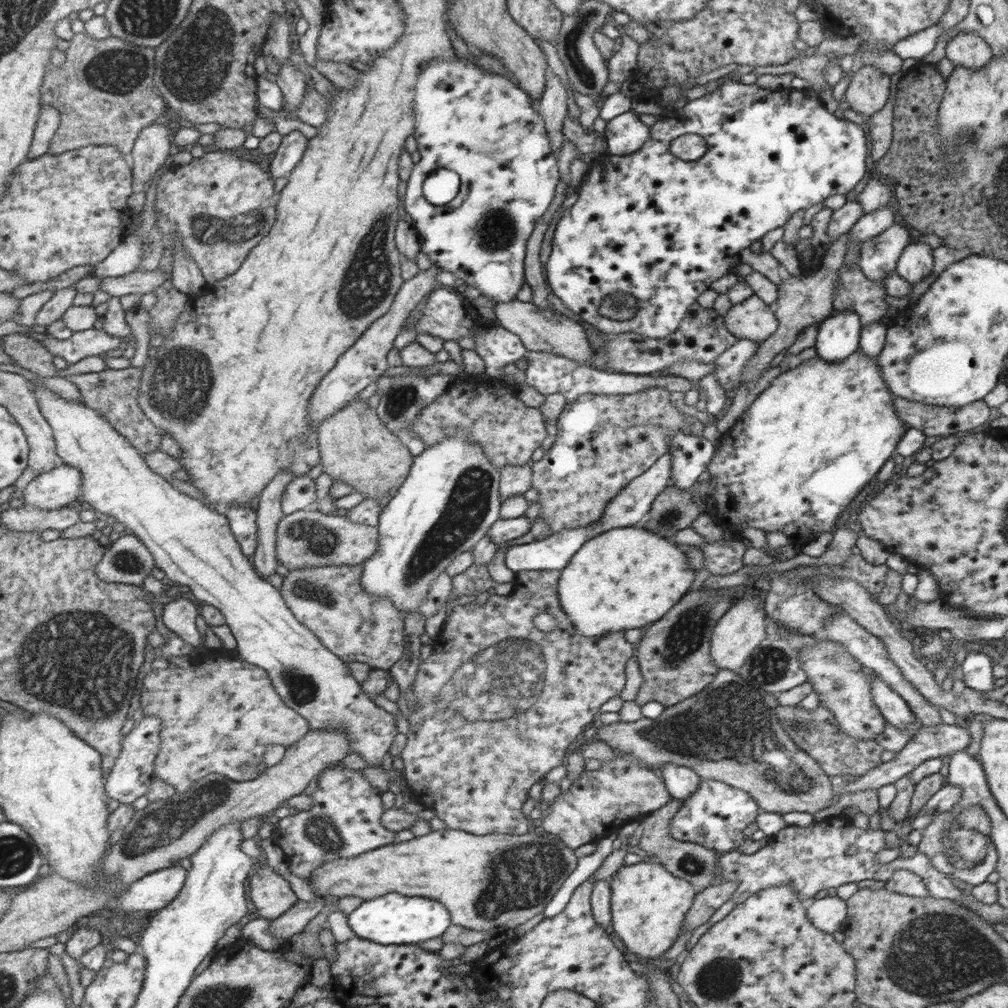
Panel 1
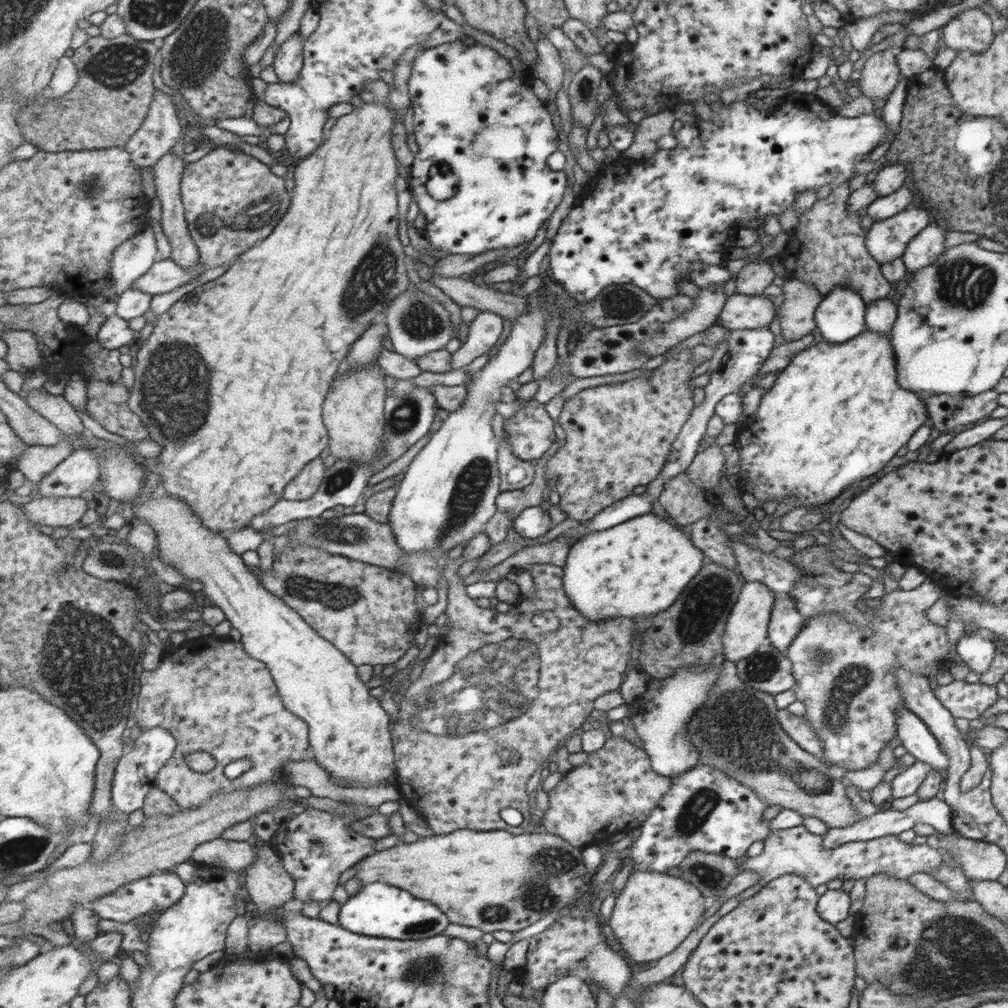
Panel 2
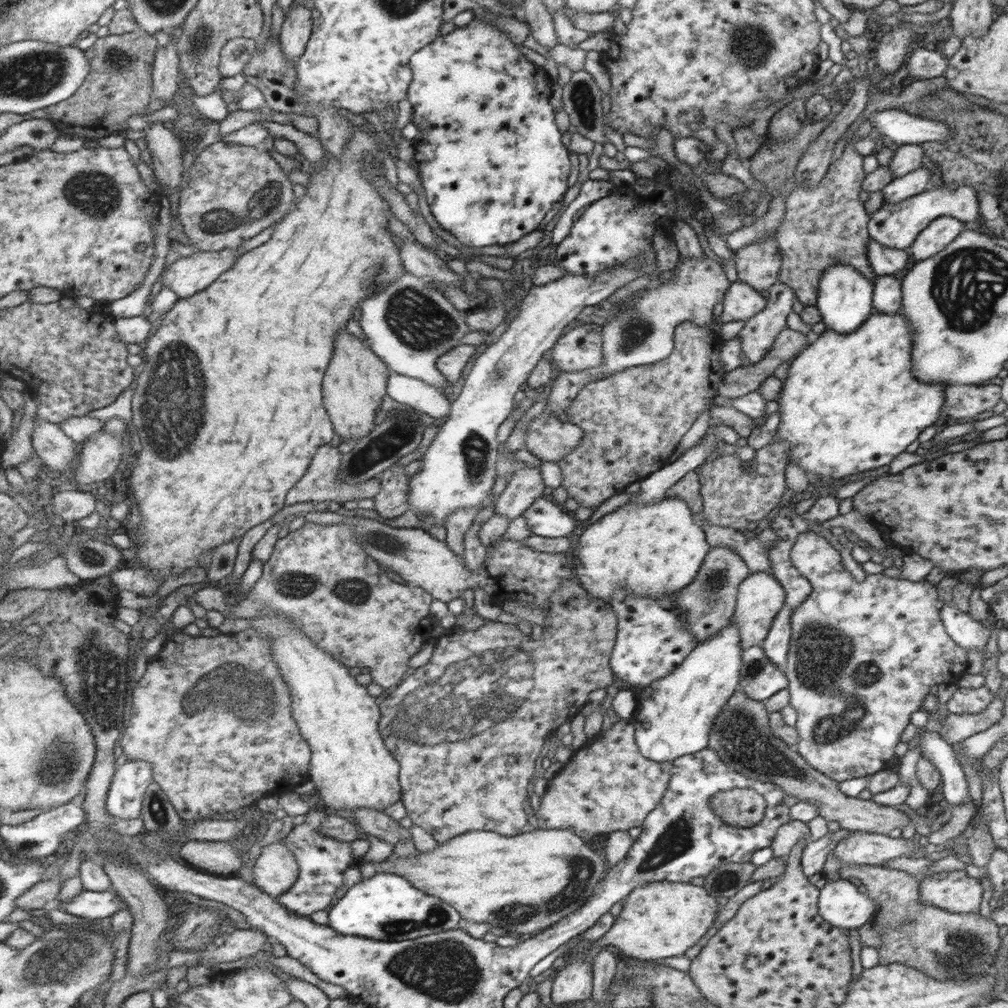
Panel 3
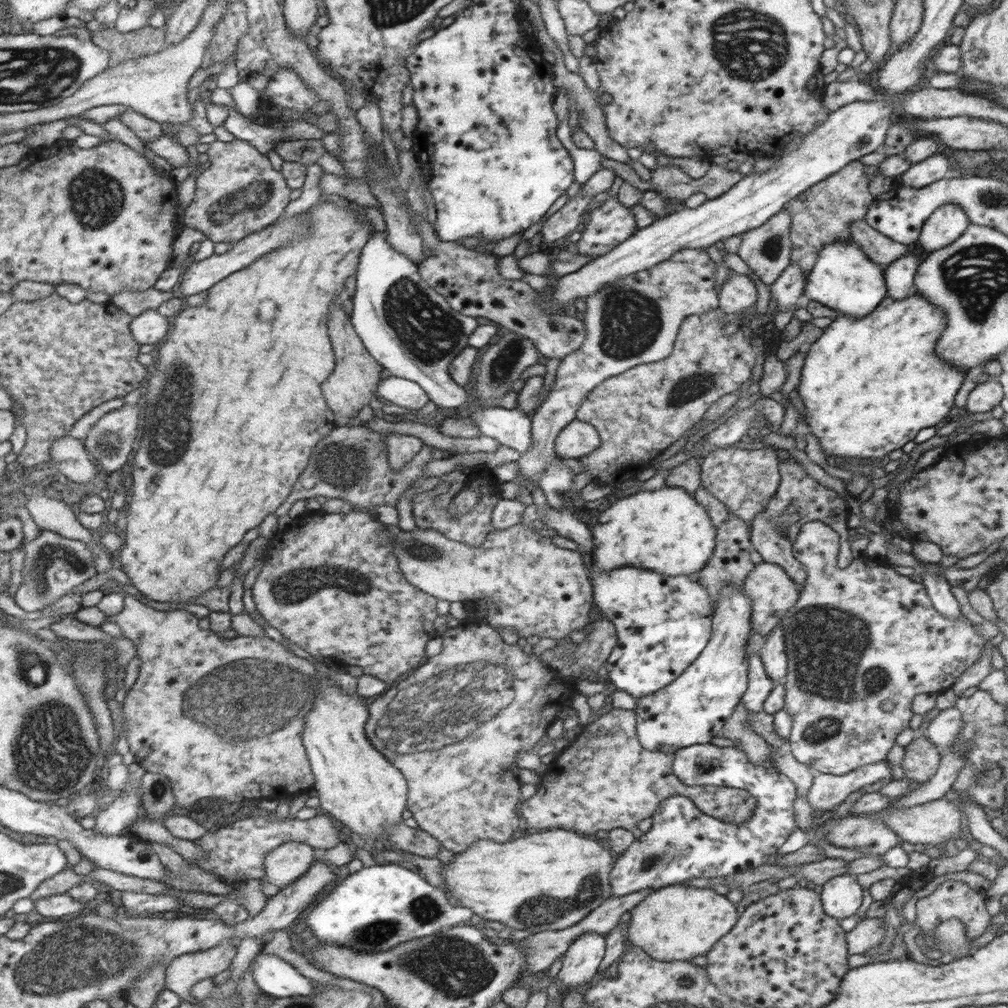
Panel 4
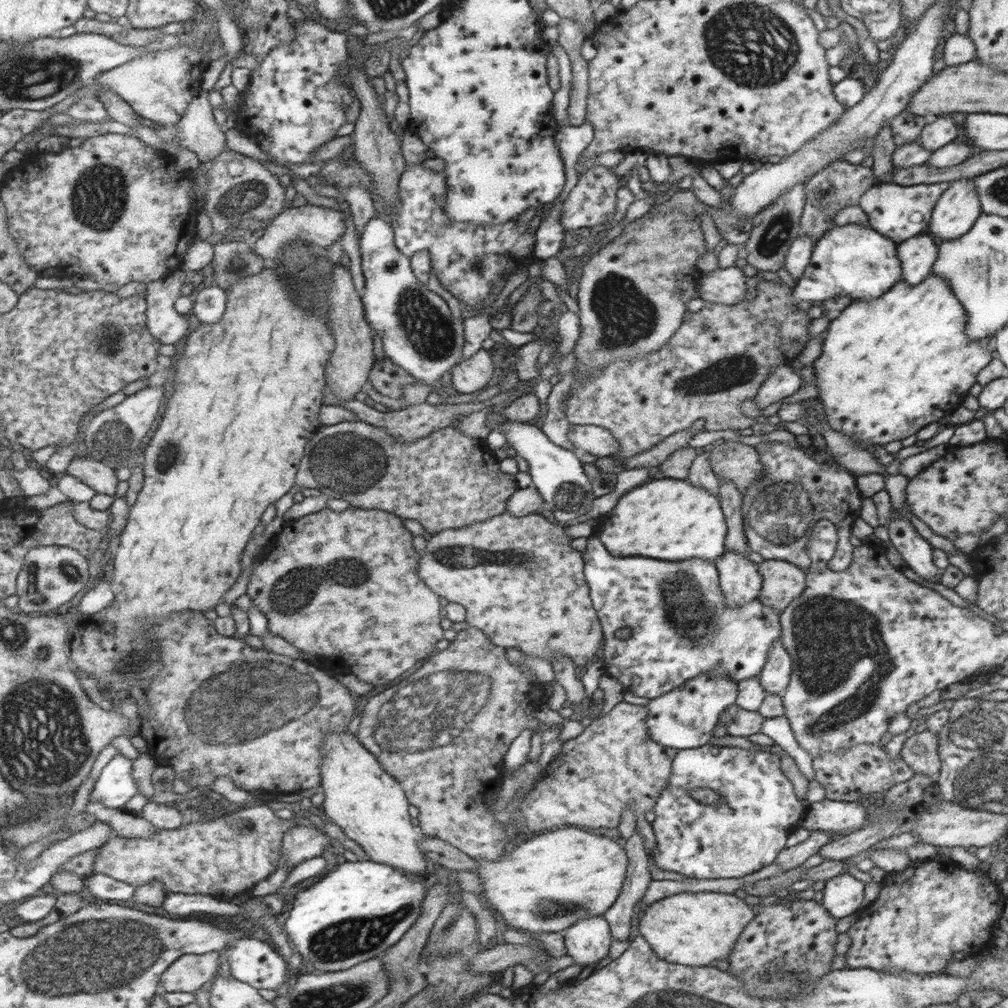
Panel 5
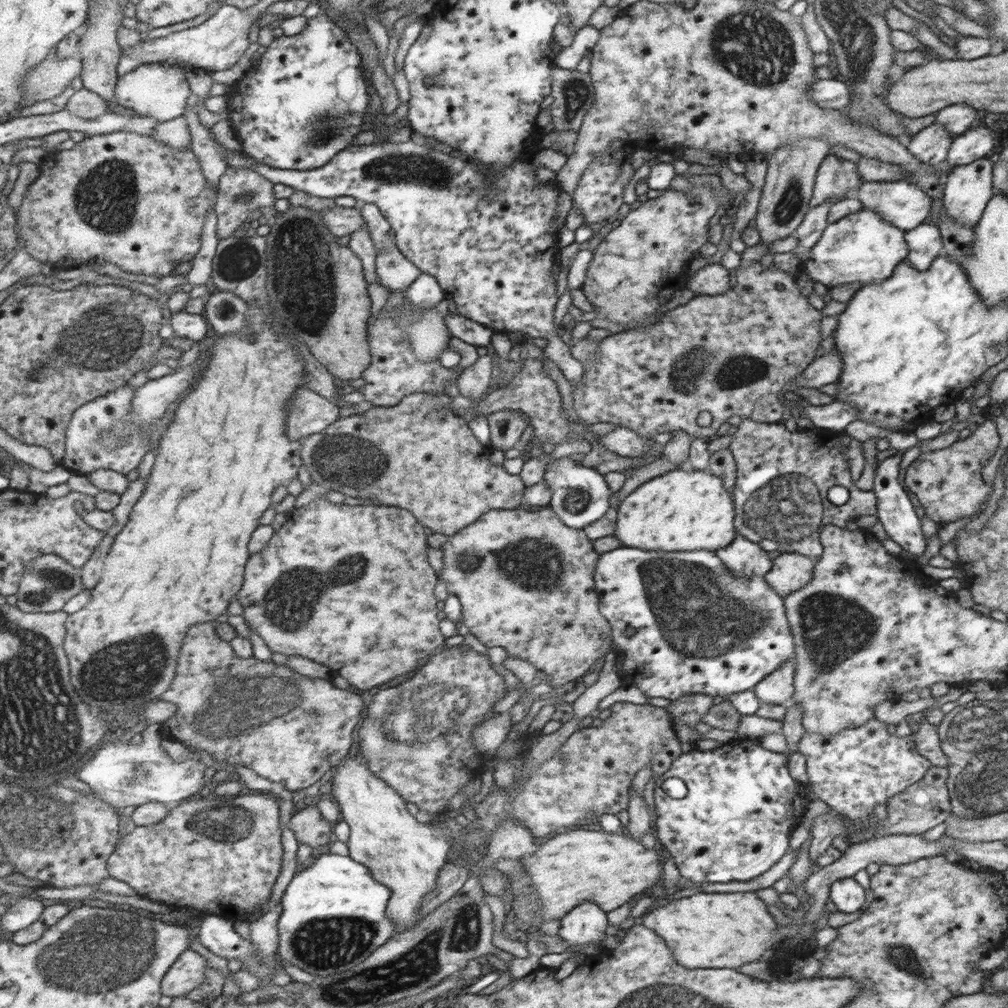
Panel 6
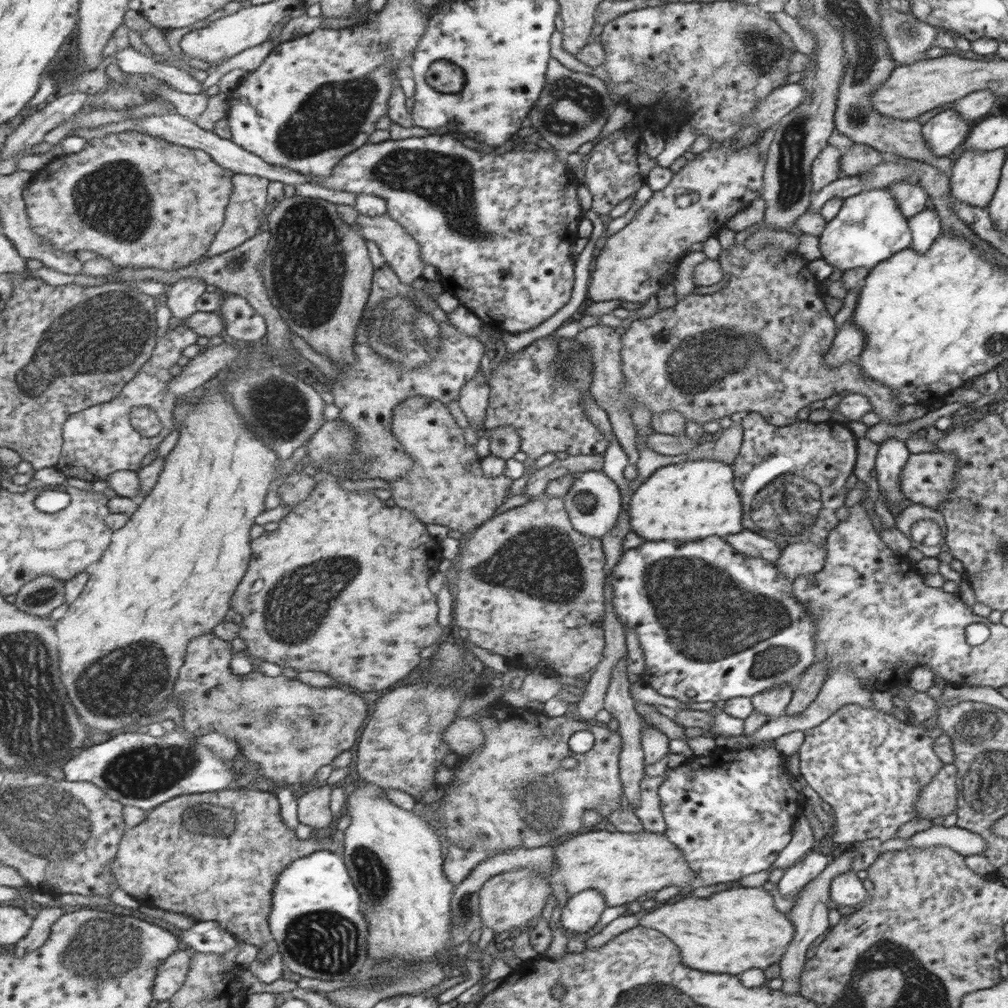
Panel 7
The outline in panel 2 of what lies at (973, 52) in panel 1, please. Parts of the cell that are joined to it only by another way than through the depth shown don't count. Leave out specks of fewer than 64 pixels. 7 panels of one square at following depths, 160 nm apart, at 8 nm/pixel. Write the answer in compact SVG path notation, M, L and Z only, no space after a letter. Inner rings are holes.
M963 10L939 29L940 46L957 52L983 52L990 47L991 20L981 10Z

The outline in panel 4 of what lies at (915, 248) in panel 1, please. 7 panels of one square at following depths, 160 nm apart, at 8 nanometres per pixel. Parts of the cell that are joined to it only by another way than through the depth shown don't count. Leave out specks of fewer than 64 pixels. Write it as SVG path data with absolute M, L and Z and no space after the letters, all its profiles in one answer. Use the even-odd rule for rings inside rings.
M943 204L921 227L919 246L925 252L938 251L961 238L969 224L968 216L958 204Z

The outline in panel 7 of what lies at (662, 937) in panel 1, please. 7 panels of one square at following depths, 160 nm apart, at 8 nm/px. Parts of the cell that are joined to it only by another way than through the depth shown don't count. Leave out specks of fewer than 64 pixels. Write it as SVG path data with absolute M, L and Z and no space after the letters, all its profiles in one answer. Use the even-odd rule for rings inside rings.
M733 887L711 894L707 898L685 898L675 904L665 904L644 914L637 921L638 925L653 928L663 932L663 936L671 936L679 948L683 948L683 964L687 968L695 968L701 972L727 972L741 974L749 968L763 971L769 964L777 963L783 956L791 940L793 940L793 925L784 914L773 908L771 896L761 890L761 887Z

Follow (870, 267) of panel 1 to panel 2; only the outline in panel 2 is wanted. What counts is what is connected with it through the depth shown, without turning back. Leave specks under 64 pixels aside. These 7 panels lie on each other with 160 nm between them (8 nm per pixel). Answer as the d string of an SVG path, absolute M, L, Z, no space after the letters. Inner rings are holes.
M921 207L903 209L889 219L873 221L865 233L867 251L878 264L899 259L904 254L907 243L931 223L929 209Z

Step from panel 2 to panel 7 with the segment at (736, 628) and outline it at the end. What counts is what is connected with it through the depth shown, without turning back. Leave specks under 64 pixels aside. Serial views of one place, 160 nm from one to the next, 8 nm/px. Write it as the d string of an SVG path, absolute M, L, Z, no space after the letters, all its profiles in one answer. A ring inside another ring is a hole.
M826 541L819 544L801 542L785 546L775 567L782 571L787 581L793 581L798 576L821 571L825 561Z

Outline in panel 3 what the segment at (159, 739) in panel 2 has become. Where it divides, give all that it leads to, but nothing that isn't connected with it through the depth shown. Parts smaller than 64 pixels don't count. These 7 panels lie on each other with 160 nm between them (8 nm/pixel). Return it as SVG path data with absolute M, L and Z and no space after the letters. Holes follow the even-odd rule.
M127 760L117 767L108 811L118 820L140 818L147 789L154 781L154 766L149 761Z

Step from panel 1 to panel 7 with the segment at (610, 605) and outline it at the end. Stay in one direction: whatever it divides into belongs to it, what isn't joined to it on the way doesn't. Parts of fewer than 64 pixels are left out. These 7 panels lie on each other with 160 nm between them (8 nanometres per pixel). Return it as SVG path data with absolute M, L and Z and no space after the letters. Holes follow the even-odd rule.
M709 457L701 460L685 460L677 464L658 468L639 484L629 500L630 531L643 541L697 541L711 536L726 538L742 531L742 498L735 488L734 470L729 464Z

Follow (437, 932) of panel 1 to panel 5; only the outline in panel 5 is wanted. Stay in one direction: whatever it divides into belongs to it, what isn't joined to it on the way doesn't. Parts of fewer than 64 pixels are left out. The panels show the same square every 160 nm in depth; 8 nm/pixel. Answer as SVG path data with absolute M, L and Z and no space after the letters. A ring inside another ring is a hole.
M367 859L338 864L314 885L295 894L294 907L283 918L282 925L291 947L309 962L314 972L331 973L357 967L375 957L383 957L397 944L422 912L422 900L428 882L415 876L404 875L388 864Z

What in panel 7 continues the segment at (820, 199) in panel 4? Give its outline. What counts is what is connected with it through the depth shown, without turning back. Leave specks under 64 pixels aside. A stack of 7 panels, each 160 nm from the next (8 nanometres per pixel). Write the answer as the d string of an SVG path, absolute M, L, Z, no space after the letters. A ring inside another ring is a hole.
M827 144L817 158L813 160L813 166L810 168L813 194L816 194L821 187L833 183L841 174L841 154L837 148Z

